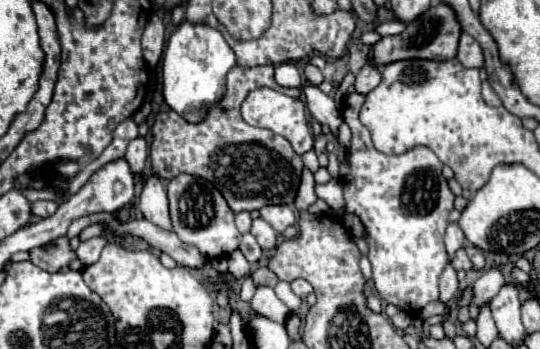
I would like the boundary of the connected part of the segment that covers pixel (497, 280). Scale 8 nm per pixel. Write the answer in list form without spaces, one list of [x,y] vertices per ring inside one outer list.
[[[494,266],[482,272],[482,276],[480,276],[480,278],[476,280],[476,284],[474,284],[474,300],[472,300],[472,304],[470,304],[470,314],[472,314],[472,318],[476,318],[478,308],[480,308],[482,304],[488,304],[490,298],[494,298],[494,294],[498,294],[498,290],[502,288],[504,282],[506,282],[506,280],[504,280],[502,272],[500,272],[498,268],[494,268]]]

